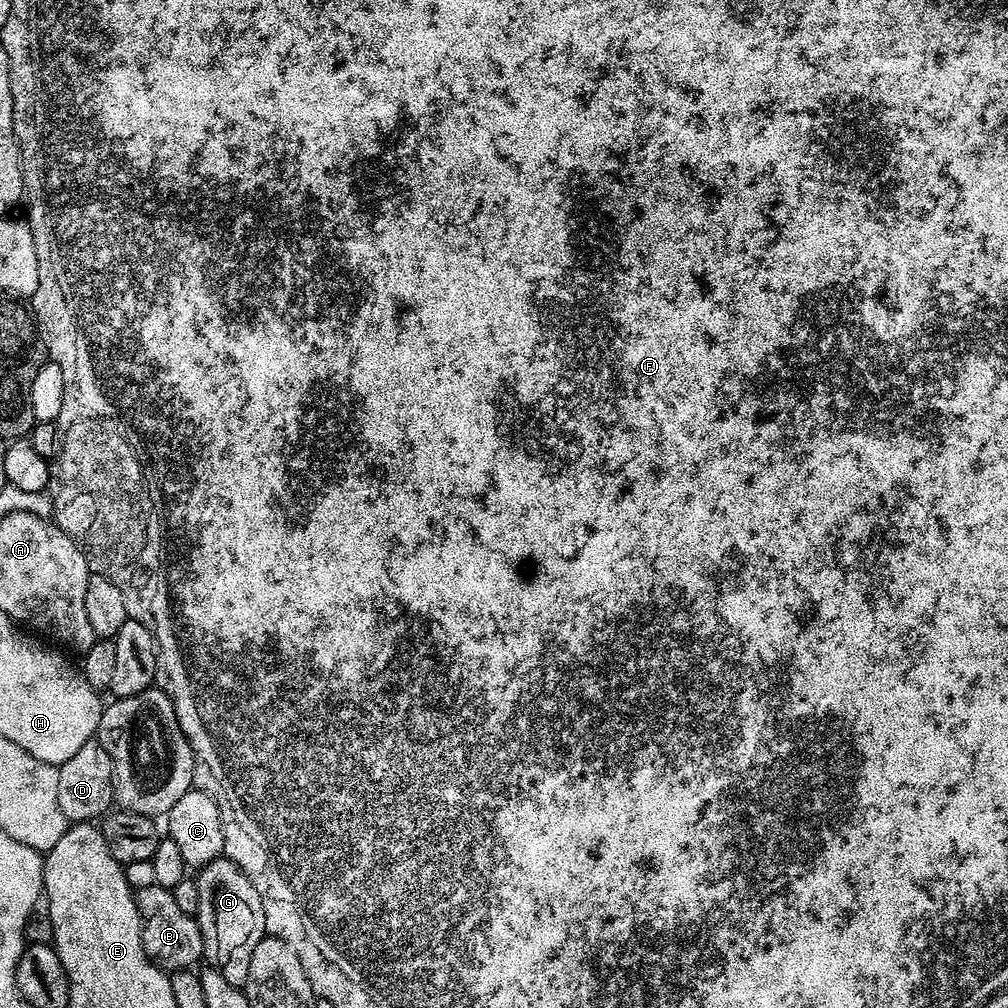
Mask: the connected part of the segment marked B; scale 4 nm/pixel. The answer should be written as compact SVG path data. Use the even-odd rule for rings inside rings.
M159 884L135 889L136 905L142 921L140 933L144 953L152 959L153 964L171 974L191 969L201 963L205 955L202 930L196 924L196 917L186 914L174 902L171 891ZM196 964L196 965L192 965Z

